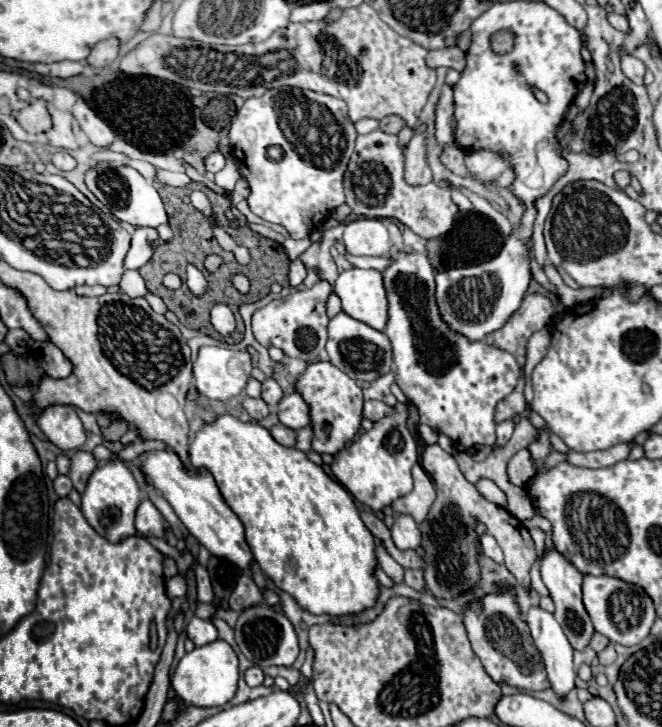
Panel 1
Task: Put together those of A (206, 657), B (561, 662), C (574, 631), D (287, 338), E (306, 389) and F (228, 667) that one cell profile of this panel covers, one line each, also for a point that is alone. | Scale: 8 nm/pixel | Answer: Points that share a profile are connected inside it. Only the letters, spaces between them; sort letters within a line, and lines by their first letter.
A F
B
C
D
E

